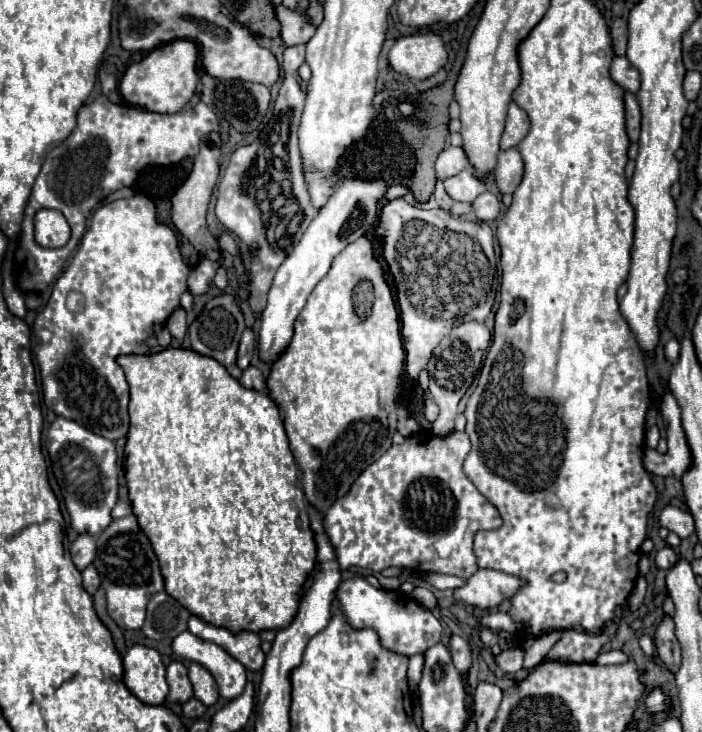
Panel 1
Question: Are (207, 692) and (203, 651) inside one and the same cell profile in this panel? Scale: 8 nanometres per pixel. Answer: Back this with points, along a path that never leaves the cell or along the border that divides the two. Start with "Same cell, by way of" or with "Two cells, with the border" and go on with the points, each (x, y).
Two cells, with the border (188, 663), (197, 662), (208, 669), (208, 672), (212, 674), (218, 685), (219, 697), (221, 699)

